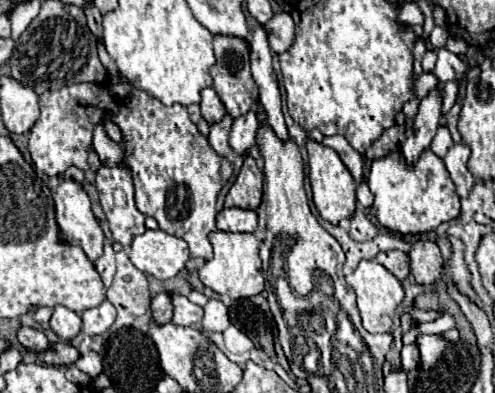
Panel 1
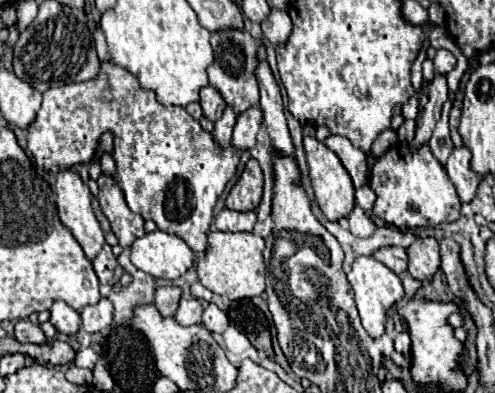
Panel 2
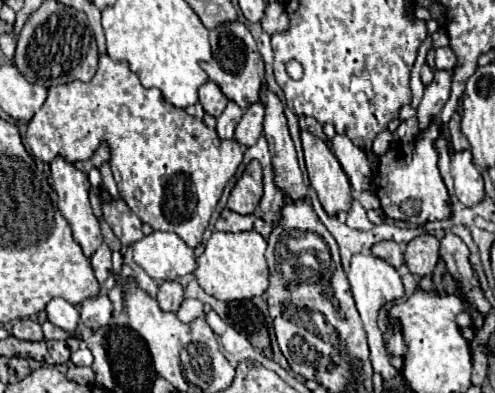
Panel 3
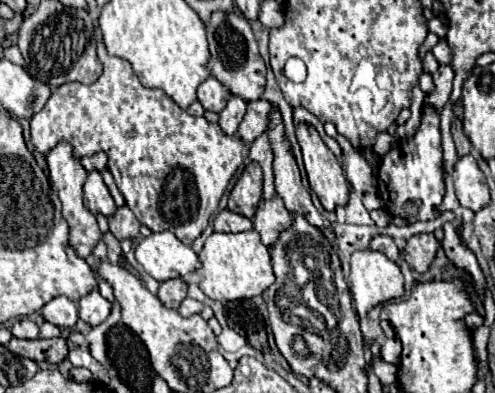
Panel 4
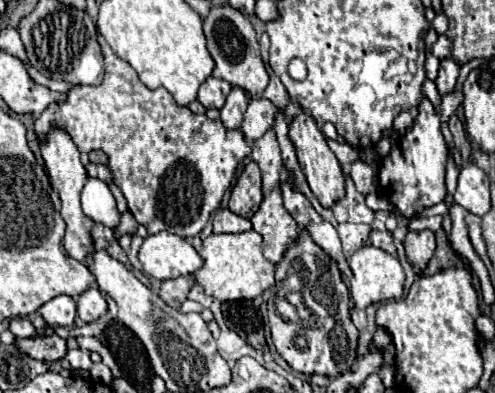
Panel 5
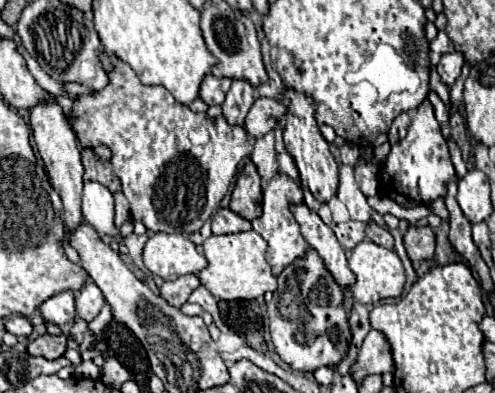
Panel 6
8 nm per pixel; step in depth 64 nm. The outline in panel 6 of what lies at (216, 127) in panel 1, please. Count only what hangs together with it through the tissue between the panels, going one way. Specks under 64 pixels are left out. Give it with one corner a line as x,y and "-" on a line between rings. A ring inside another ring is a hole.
232,80
232,88
228,90
226,100
222,104
222,116
226,118
228,124
242,126
254,100
256,92
252,84
248,84
246,80

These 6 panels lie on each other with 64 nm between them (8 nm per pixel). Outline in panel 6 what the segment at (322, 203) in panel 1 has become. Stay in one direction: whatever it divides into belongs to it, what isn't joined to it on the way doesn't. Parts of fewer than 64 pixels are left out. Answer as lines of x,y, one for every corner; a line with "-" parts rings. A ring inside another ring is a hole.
286,90
284,98
290,100
290,110
286,116
286,126
284,126
286,148
292,154
292,158
296,160
302,184
310,188
310,192
314,194
314,198
318,202
326,204
338,192
338,162
330,152
330,144
324,140
324,136
318,130
312,100
308,100
308,96
304,96
300,92
292,92
292,90

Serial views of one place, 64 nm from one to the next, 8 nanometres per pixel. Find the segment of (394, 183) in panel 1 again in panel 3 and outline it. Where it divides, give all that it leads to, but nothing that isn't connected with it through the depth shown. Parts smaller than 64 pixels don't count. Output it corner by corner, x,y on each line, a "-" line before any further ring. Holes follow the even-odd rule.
432,124
432,128
428,128
428,132
420,136
420,140
414,140
410,144
396,144
380,156
380,164
374,174
374,186
380,198
380,210
386,218
420,226
452,216
450,194
438,170
438,152
434,148
436,138
438,124

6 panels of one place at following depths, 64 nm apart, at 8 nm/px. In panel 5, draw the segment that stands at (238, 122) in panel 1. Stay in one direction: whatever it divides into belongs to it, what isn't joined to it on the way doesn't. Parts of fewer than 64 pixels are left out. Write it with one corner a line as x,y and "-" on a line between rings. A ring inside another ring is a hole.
252,98
248,104
248,110
242,120
242,134
248,142
258,140
266,130
272,128
276,116
276,106
266,98

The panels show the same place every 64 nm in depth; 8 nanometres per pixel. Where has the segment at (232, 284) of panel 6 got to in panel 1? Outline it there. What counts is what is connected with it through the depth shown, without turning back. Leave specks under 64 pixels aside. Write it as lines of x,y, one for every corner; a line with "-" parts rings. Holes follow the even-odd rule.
214,230
214,232
210,232
208,238
214,248
214,258
198,270
202,284
212,288
220,296
230,296
234,300
260,294
264,290
264,276
262,276
262,266
260,266
260,256
258,256
260,244
256,240
256,236

